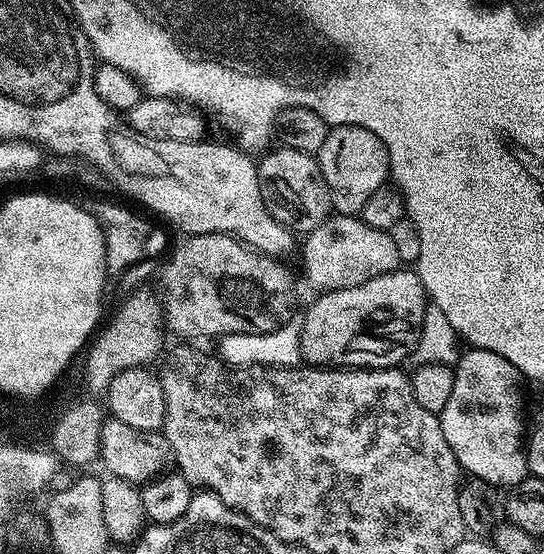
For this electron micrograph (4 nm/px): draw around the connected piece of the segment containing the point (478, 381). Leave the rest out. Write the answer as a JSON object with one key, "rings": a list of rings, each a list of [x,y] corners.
{"rings":[[[468,349],[454,364],[455,379],[449,404],[445,404],[439,423],[457,456],[460,467],[491,486],[515,488],[528,477],[525,453],[525,414],[519,395],[519,369],[497,352]]]}

